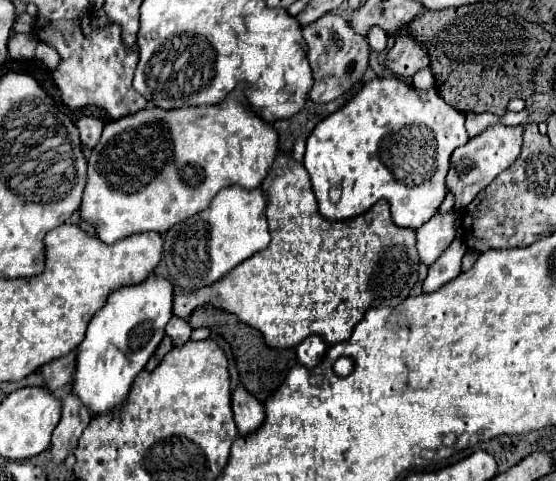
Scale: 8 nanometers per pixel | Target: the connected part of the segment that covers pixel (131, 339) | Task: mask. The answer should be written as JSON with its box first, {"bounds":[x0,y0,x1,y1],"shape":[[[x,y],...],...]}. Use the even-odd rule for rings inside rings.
{"bounds":[71,275,173,417],"shape":[[[151,275],[141,285],[113,291],[103,311],[93,317],[83,343],[77,347],[77,365],[71,383],[71,395],[89,409],[91,417],[115,415],[121,407],[125,407],[135,377],[143,371],[147,359],[165,335],[165,325],[173,317],[171,305],[171,281]]]}

